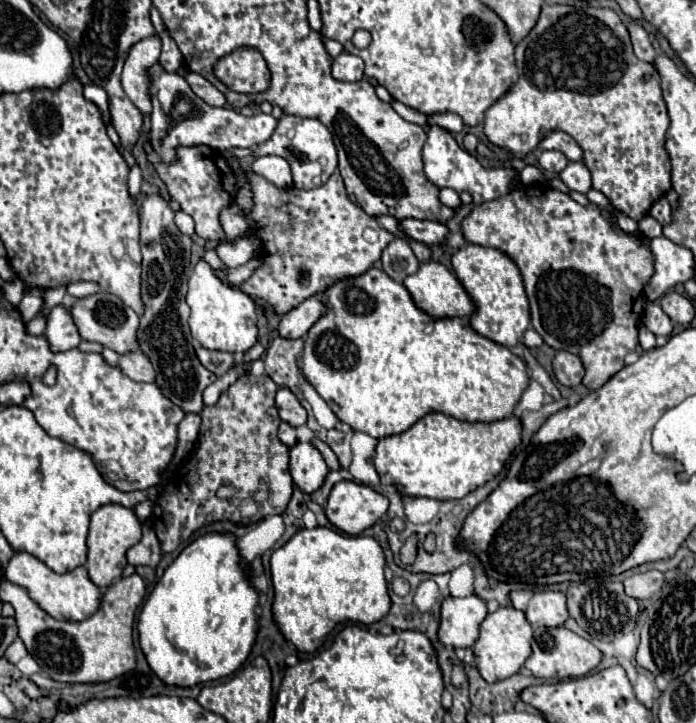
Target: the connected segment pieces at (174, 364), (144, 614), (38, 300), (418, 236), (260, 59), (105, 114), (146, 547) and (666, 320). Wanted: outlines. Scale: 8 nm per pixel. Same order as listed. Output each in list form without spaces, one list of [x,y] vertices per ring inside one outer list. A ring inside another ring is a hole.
[[[146,194],[142,198],[140,216],[140,246],[142,246],[142,296],[146,312],[140,318],[140,348],[152,360],[158,378],[156,384],[162,392],[184,412],[200,412],[202,392],[216,380],[216,374],[208,372],[194,354],[192,336],[188,328],[190,308],[186,304],[186,282],[190,276],[190,246],[192,240],[184,236],[174,224],[174,212],[160,194]]]
[[[206,534],[206,536],[200,536],[196,538],[192,544],[188,544],[180,556],[166,568],[164,576],[158,580],[156,588],[152,590],[152,594],[148,596],[148,600],[144,602],[142,606],[142,612],[138,616],[138,642],[140,642],[140,648],[146,656],[146,662],[150,666],[150,670],[168,686],[180,686],[180,688],[192,688],[200,682],[212,682],[212,680],[218,680],[218,678],[226,678],[230,676],[250,654],[250,648],[254,644],[254,636],[256,636],[256,614],[254,614],[254,608],[258,604],[258,594],[256,590],[248,584],[244,572],[240,570],[240,556],[238,556],[238,548],[236,548],[236,538],[232,534]]]
[[[28,288],[26,296],[22,298],[22,302],[18,306],[24,322],[28,322],[30,318],[34,318],[40,312],[42,304],[44,304],[44,290],[42,288]]]
[[[408,218],[408,220],[402,220],[400,226],[402,226],[402,230],[404,230],[410,238],[414,238],[414,240],[426,244],[426,246],[440,244],[440,242],[444,242],[444,238],[448,236],[448,228],[446,228],[446,224],[442,224],[442,222],[428,222],[428,220]]]
[[[250,46],[236,48],[220,58],[214,66],[214,74],[230,90],[240,94],[260,94],[270,88],[270,70],[264,56]]]
[[[86,84],[86,86],[84,86],[84,98],[90,100],[90,102],[94,102],[94,104],[100,108],[102,120],[104,120],[104,124],[108,126],[108,124],[110,124],[110,112],[108,112],[108,96],[106,96],[106,92],[104,92],[100,86]]]
[[[144,524],[142,526],[142,538],[140,538],[140,542],[134,544],[126,552],[128,564],[132,564],[132,566],[152,566],[154,568],[160,562],[160,556],[162,556],[160,542],[158,542],[152,526]]]
[[[648,304],[646,306],[642,322],[656,336],[670,336],[672,330],[674,330],[674,322],[670,320],[670,316],[658,304]]]

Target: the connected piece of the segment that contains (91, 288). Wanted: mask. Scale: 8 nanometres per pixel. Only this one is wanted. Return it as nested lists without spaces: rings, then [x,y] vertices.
[[[74,282],[68,286],[68,294],[70,296],[76,296],[76,298],[84,298],[84,296],[90,296],[90,294],[96,294],[100,292],[100,286],[96,282]]]

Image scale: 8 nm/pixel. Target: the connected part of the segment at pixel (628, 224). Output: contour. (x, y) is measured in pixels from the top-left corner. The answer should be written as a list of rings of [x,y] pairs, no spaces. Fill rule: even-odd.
[[[616,212],[616,222],[618,222],[618,226],[620,226],[624,232],[628,232],[628,234],[636,234],[636,230],[638,230],[638,224],[636,224],[634,220],[630,220],[628,216],[624,216],[622,212]]]

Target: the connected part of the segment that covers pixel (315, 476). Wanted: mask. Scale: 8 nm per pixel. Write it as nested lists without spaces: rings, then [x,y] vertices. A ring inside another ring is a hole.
[[[298,442],[290,448],[290,474],[294,478],[294,484],[302,492],[312,494],[322,488],[328,474],[328,466],[322,454],[312,444]]]

